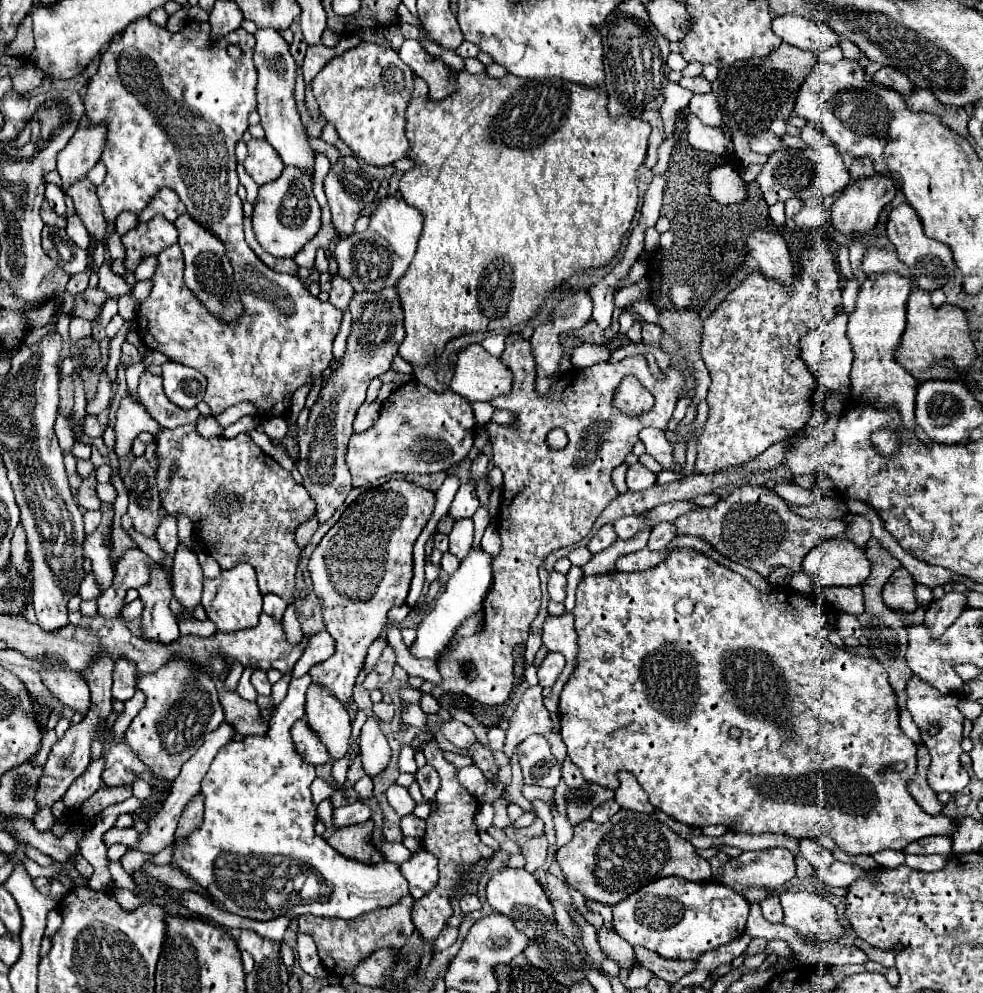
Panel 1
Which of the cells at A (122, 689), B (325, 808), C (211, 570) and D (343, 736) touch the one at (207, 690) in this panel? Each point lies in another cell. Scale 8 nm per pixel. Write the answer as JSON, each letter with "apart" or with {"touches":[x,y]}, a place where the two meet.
{"A":{"touches":[135,683]},"B":"apart","C":"apart","D":"apart"}

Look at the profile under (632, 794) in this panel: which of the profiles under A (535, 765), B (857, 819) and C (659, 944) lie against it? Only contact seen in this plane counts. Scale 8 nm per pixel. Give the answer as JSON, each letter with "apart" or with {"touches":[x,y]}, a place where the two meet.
{"A":"apart","B":{"touches":[639,785]},"C":"apart"}

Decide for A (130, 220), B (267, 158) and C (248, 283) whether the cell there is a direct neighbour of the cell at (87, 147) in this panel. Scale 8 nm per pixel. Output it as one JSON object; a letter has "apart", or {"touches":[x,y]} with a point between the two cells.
{"A":"apart","B":"apart","C":{"touches":[106,133]}}

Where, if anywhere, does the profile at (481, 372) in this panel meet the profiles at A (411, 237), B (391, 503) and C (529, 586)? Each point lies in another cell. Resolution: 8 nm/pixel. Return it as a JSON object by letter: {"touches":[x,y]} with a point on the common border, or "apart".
{"A":"apart","B":"apart","C":{"touches":[512,380]}}

